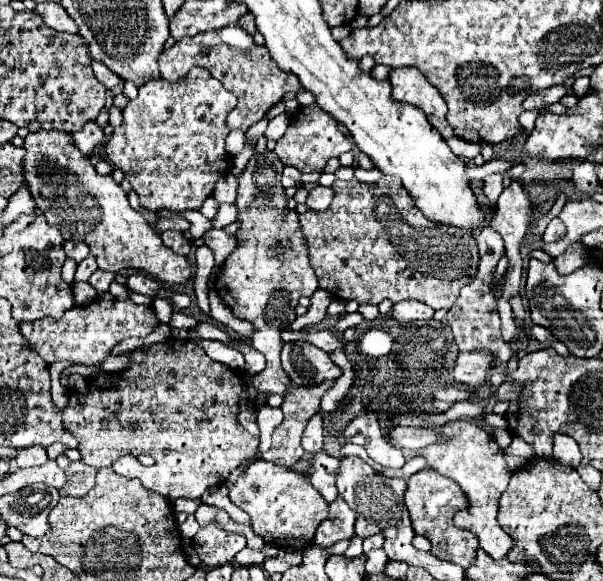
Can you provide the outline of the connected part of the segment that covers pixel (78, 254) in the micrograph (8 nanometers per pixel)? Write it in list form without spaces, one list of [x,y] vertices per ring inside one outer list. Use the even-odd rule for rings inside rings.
[[[69,240],[69,242],[65,242],[65,254],[67,254],[67,258],[71,258],[75,262],[81,262],[89,254],[89,248],[83,242],[71,242]]]

